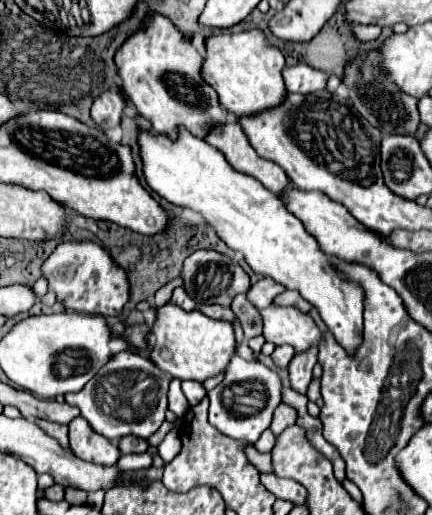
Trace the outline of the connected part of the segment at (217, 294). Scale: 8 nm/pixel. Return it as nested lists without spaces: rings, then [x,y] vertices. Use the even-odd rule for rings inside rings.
[[[196,250],[192,252],[182,266],[182,280],[184,280],[184,290],[196,304],[220,304],[220,306],[230,306],[232,298],[236,294],[242,294],[250,288],[250,278],[248,274],[238,266],[230,264],[230,258],[216,252],[216,250]]]

